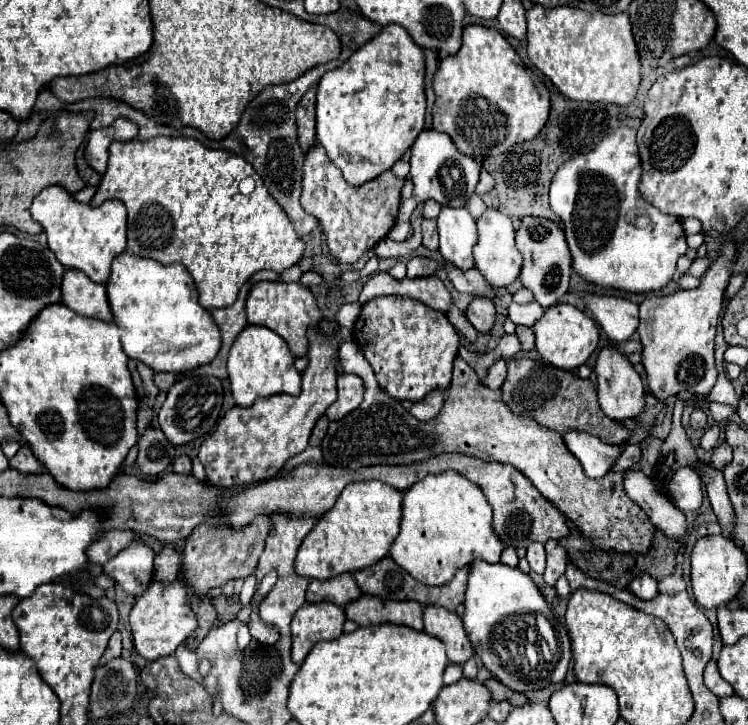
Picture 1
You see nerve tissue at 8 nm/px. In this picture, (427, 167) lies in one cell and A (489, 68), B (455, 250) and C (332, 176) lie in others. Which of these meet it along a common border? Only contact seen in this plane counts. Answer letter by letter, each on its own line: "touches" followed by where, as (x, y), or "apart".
A: touches (453, 143)
B: touches (454, 206)
C: touches (398, 211)

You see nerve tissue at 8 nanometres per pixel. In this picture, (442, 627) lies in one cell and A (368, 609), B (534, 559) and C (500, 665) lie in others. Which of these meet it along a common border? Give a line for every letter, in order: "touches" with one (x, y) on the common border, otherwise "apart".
A: touches (422, 619)
B: apart
C: touches (467, 636)

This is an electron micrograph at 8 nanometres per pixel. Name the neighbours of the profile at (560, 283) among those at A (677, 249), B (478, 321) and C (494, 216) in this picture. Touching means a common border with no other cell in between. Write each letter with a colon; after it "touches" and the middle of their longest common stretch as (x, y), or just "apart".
A: touches (567, 245)
B: apart
C: touches (519, 252)

